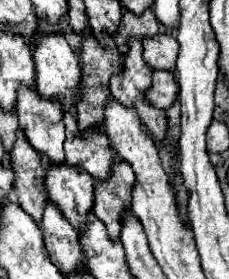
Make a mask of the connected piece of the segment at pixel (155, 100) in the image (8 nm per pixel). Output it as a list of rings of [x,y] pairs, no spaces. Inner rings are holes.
[[[154,71],[152,87],[146,93],[146,97],[154,107],[168,109],[178,99],[178,91],[178,79],[172,71]]]

